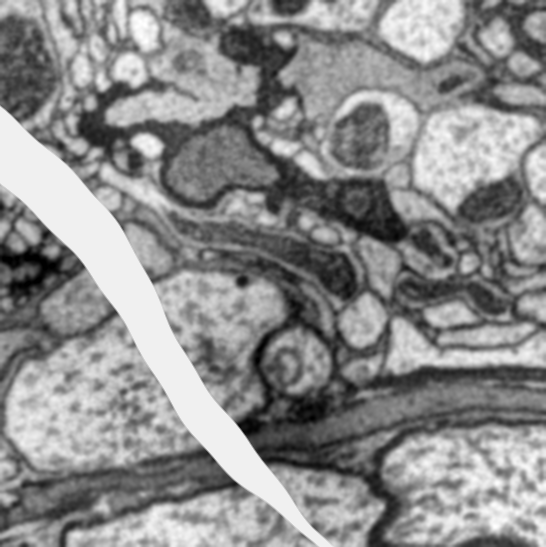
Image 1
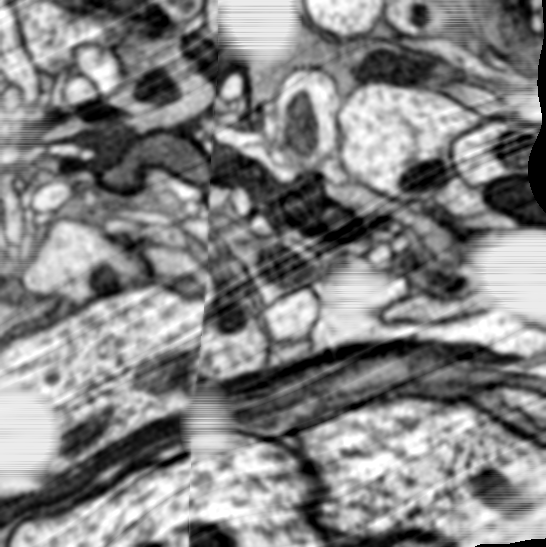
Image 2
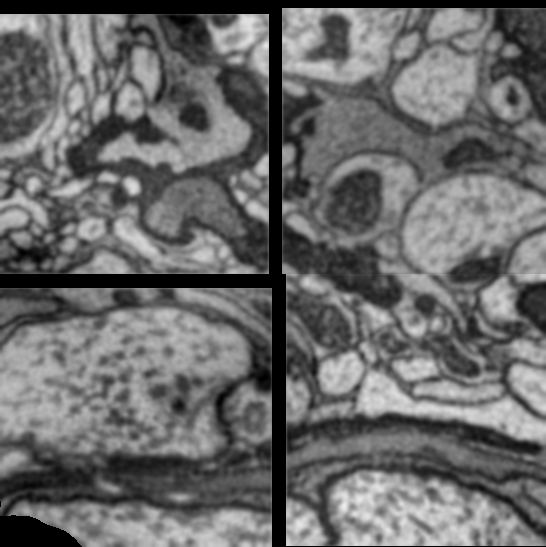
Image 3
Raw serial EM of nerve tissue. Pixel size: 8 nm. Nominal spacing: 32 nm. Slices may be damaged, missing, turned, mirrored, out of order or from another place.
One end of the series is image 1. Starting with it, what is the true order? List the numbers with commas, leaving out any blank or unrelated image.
1, 3, 2

